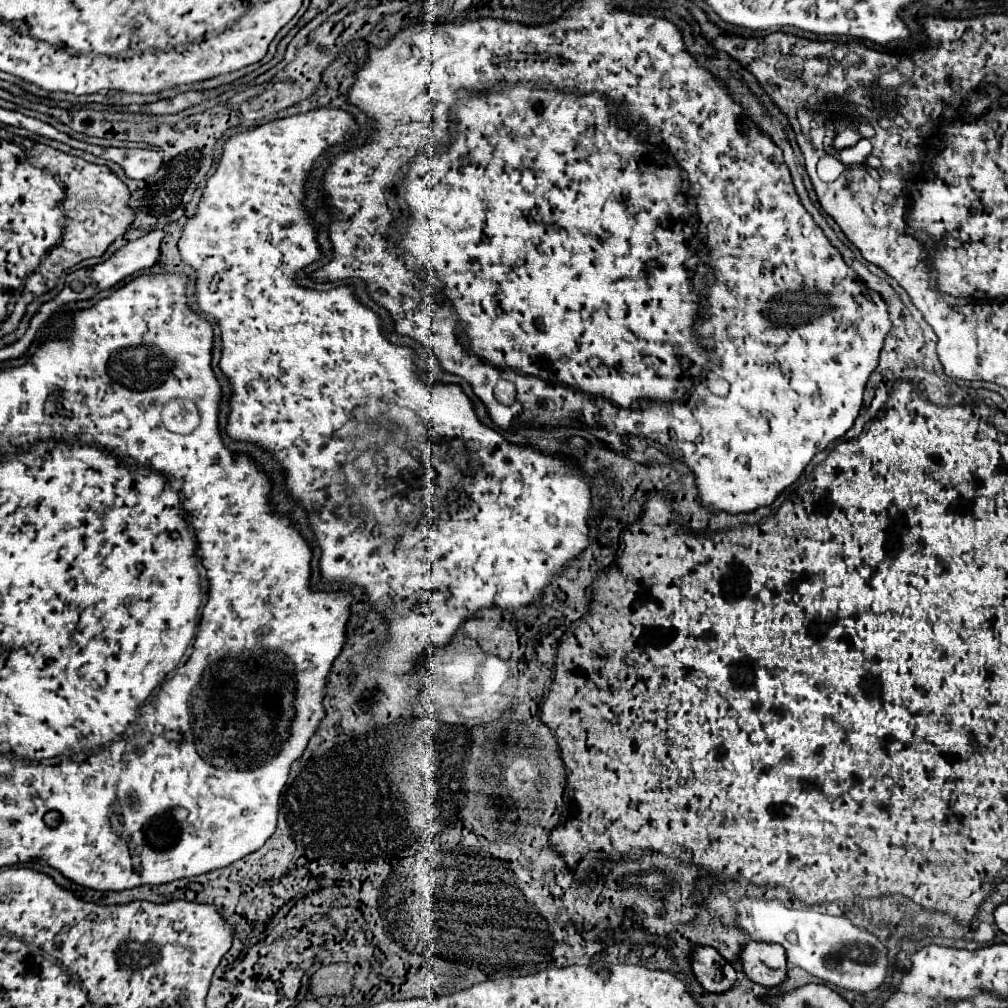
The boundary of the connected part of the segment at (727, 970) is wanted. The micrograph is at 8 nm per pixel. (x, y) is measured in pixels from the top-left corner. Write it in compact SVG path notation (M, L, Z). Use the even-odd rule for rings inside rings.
M699 948L695 950L693 962L695 976L703 982L707 992L727 992L733 988L733 978L737 970L715 950L715 948Z

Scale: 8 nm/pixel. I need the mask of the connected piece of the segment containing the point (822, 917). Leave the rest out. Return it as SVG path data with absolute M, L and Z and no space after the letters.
M745 898L735 906L739 912L739 920L737 920L739 928L749 932L753 936L753 940L781 944L787 950L789 966L799 966L799 968L807 970L811 976L817 976L839 988L847 988L847 990L855 990L855 992L873 992L887 978L889 960L887 960L885 944L875 934L851 924L851 920L847 920L845 916L829 916L829 914L819 914L815 910L789 910L777 900L761 902L761 900Z

